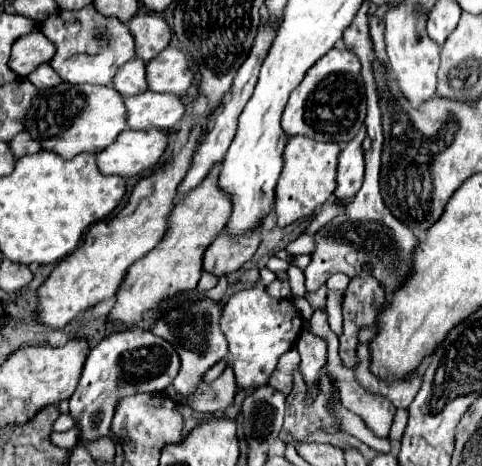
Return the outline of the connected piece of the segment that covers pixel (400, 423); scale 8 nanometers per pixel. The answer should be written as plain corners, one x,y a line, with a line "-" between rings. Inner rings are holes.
402,408
397,409
389,433
390,440
401,441
404,434
404,430
407,425
407,421
408,421
407,409

